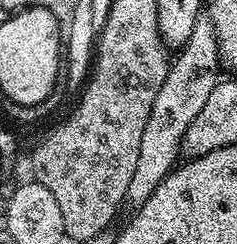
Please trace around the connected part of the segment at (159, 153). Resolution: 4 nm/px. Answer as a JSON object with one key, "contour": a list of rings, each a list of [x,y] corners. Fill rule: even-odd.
{"contour":[[[200,16],[196,20],[196,28],[192,28],[192,36],[188,36],[185,44],[173,55],[168,76],[164,84],[160,84],[160,92],[156,92],[148,124],[144,124],[144,137],[140,139],[140,153],[136,156],[136,172],[132,172],[132,181],[126,193],[126,202],[132,204],[131,207],[142,206],[171,170],[179,165],[184,136],[192,120],[196,120],[196,116],[203,110],[212,88],[220,81],[218,70],[220,63],[216,28],[212,28],[209,16]]]}

